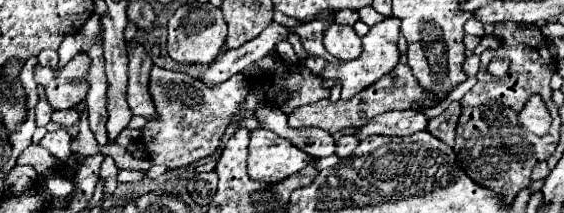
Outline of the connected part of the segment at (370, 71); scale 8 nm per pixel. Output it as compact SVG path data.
M389 16L383 22L377 22L371 26L371 30L363 36L363 52L361 58L355 58L353 62L341 62L341 64L329 64L323 70L323 78L339 78L343 84L341 98L349 100L353 94L363 90L365 86L371 86L375 80L379 80L383 74L393 70L399 62L399 50L397 50L397 38L399 38L399 18Z

